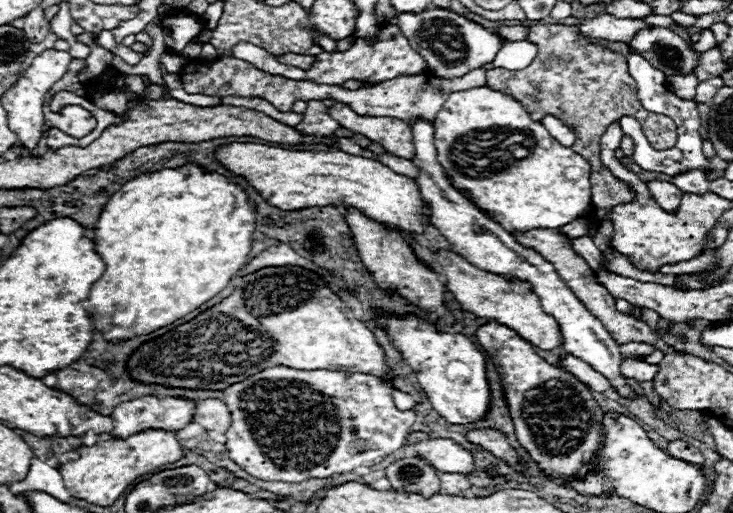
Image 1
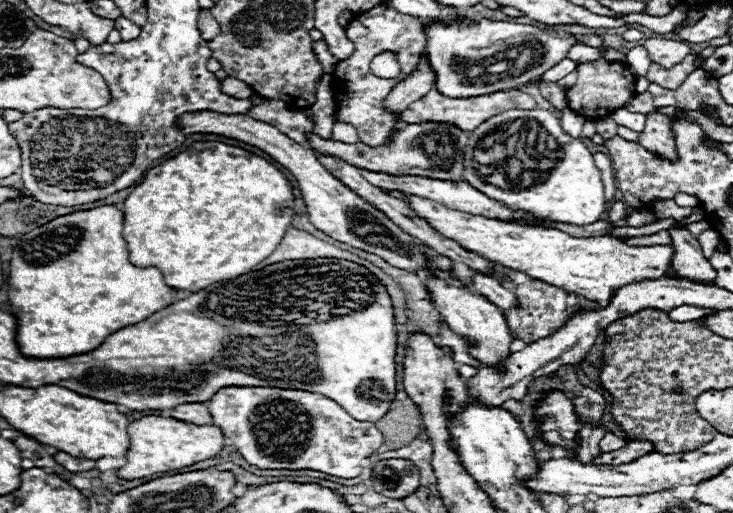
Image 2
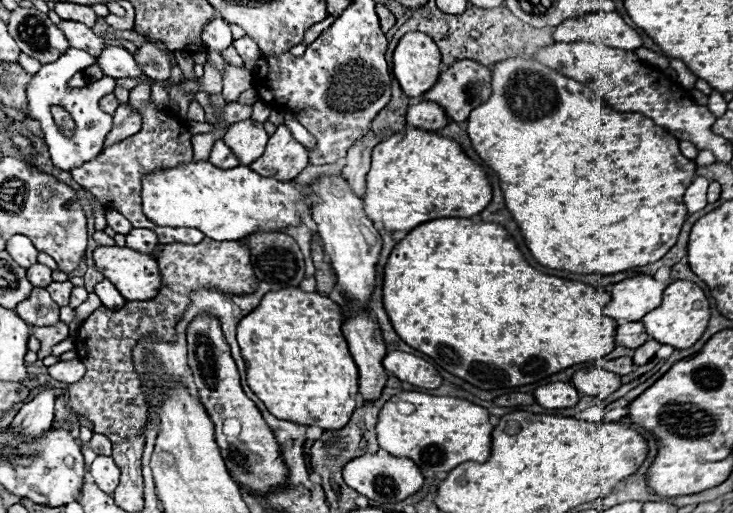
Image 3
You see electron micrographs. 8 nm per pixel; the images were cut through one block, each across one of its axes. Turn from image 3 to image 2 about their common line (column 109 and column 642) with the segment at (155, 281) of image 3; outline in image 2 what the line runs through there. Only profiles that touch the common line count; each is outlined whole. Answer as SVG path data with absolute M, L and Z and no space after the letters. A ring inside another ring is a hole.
M410 196L406 202L420 218L428 220L440 236L456 240L468 252L476 252L494 264L520 270L536 280L544 280L566 292L578 292L588 300L598 304L608 304L612 292L624 284L646 278L662 278L670 268L674 250L670 246L628 246L618 238L596 236L596 238L576 238L554 228L534 228L534 226L514 226L500 220L490 220L484 216L458 212L446 208L440 202Z

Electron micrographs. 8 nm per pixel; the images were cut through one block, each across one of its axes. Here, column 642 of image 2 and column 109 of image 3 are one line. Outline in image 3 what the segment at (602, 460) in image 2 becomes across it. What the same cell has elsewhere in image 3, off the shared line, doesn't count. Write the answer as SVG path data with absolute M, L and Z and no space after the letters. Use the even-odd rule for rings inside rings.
M92 434L88 446L90 446L96 454L106 454L106 456L112 454L112 442L110 442L106 436L102 436L102 434Z

